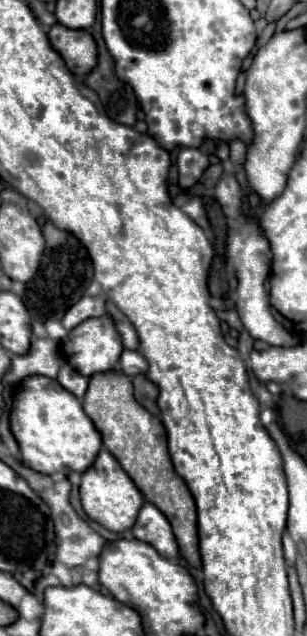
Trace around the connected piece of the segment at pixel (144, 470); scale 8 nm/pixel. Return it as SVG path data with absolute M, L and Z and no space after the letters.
M119 369L91 375L87 393L83 397L83 409L93 419L95 427L101 431L105 449L121 463L121 467L139 487L143 497L165 513L177 537L181 555L187 559L191 567L201 567L195 499L187 483L173 469L167 451L167 433L163 423L135 401L131 379Z

